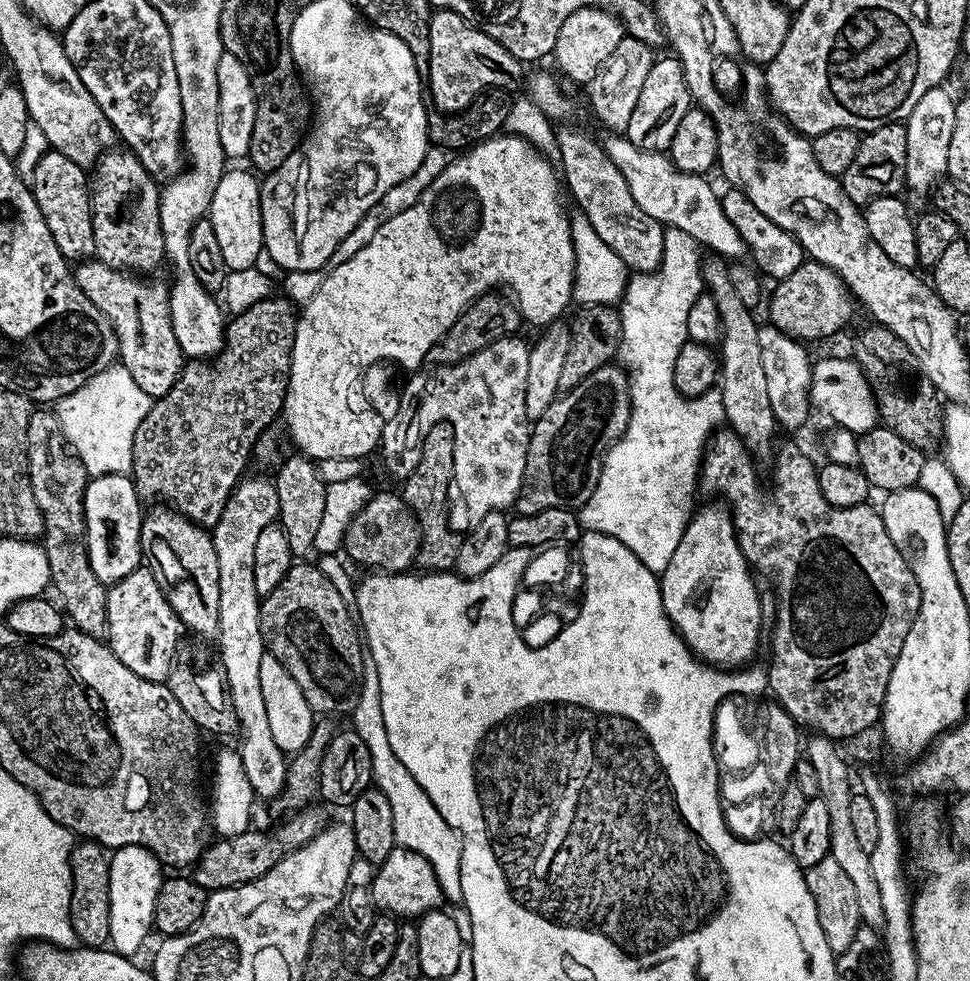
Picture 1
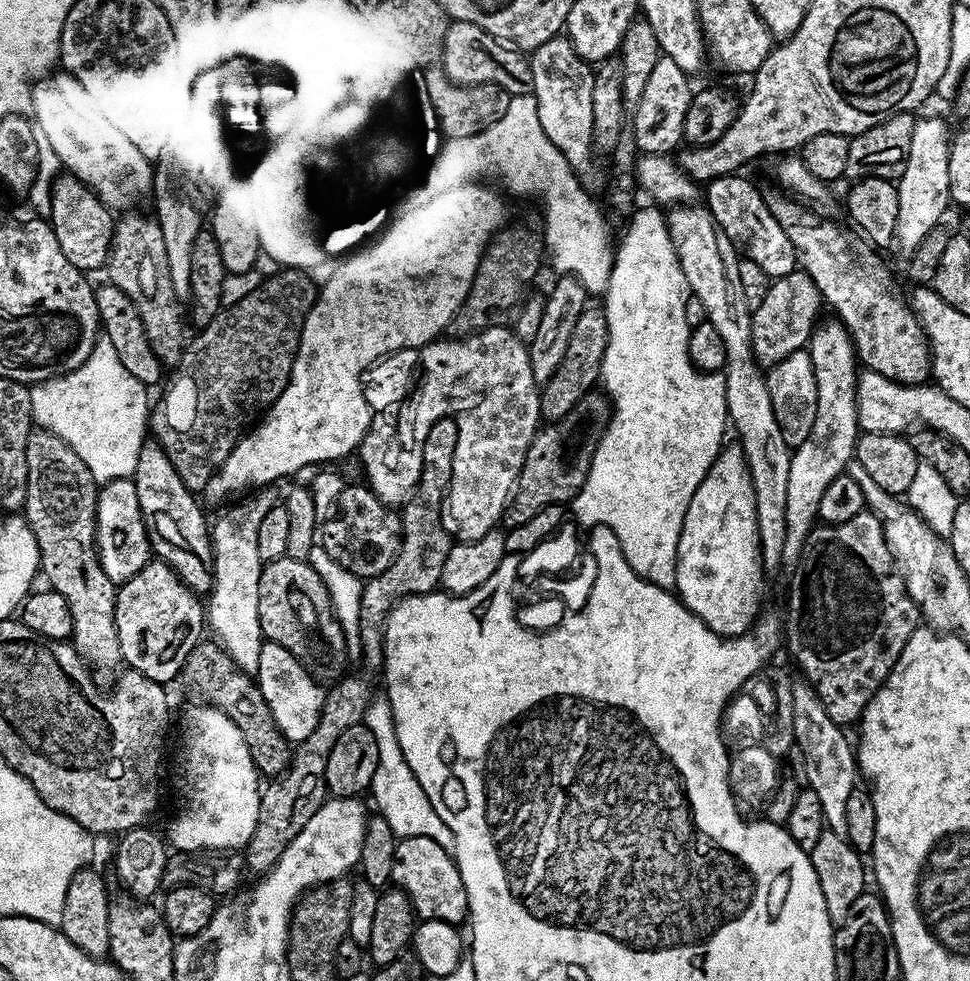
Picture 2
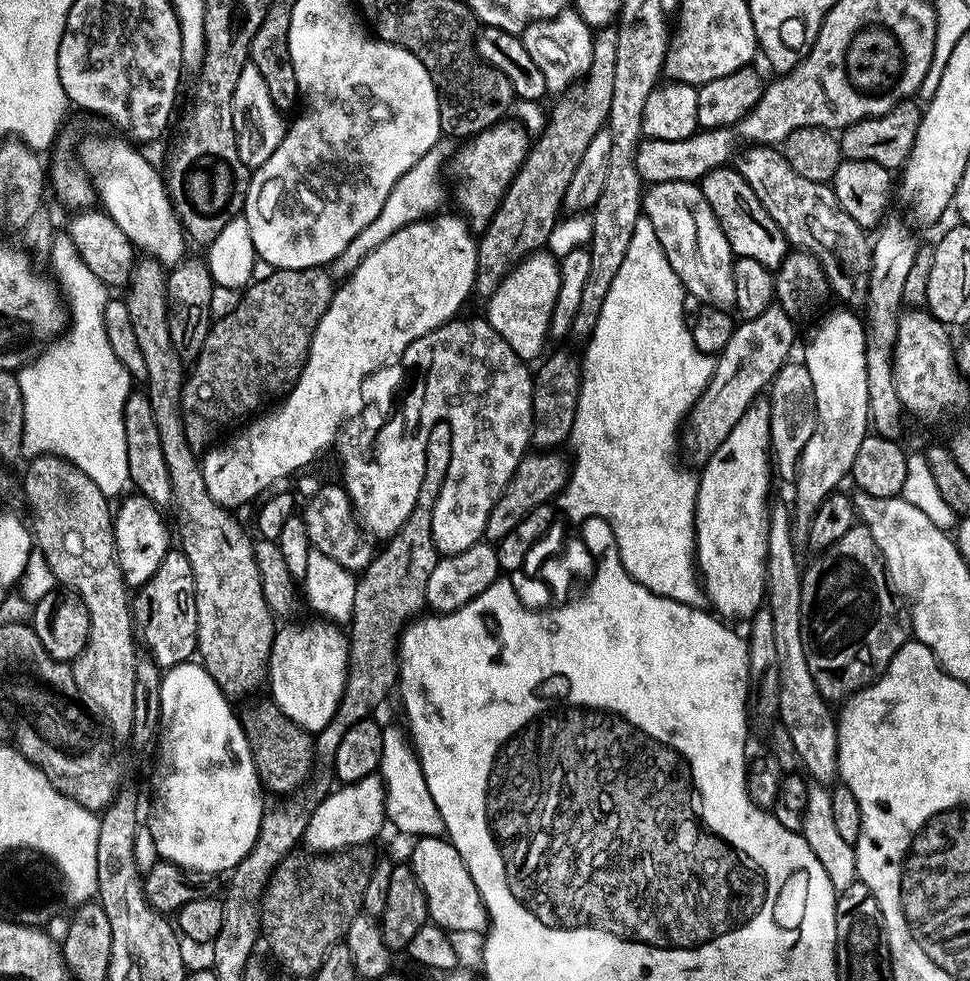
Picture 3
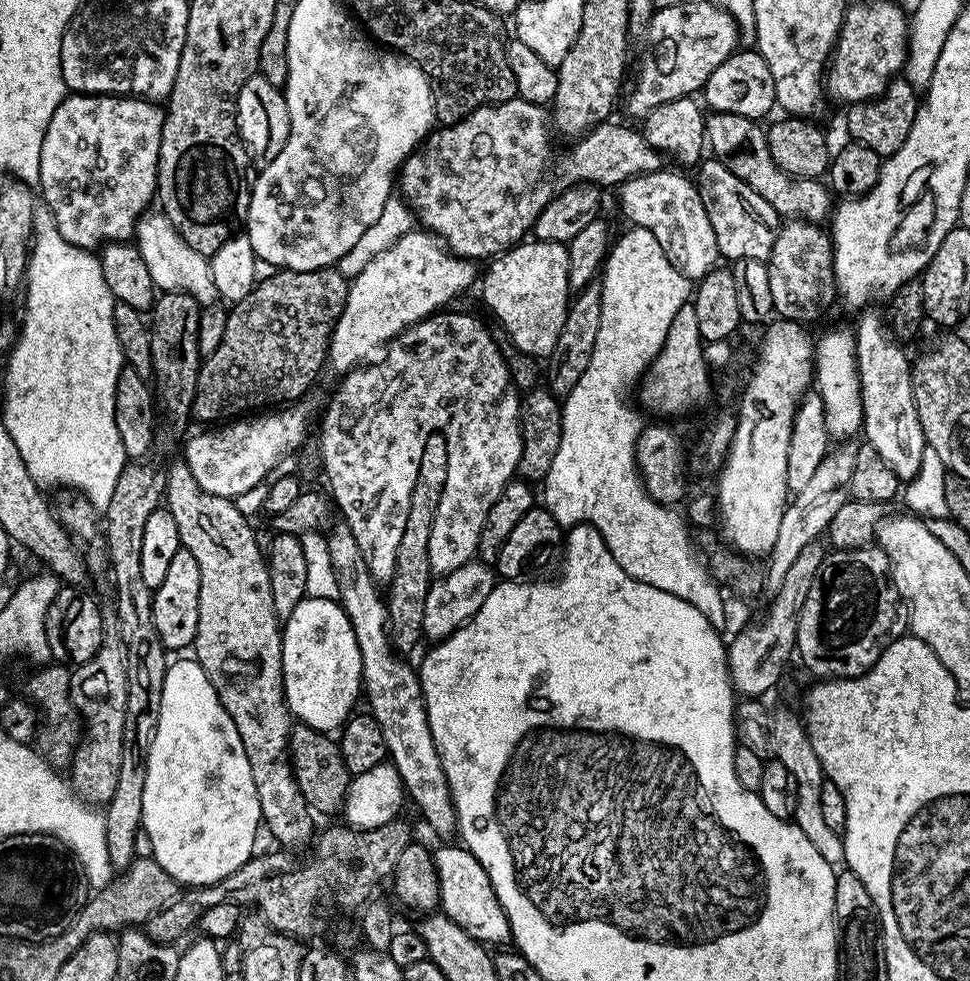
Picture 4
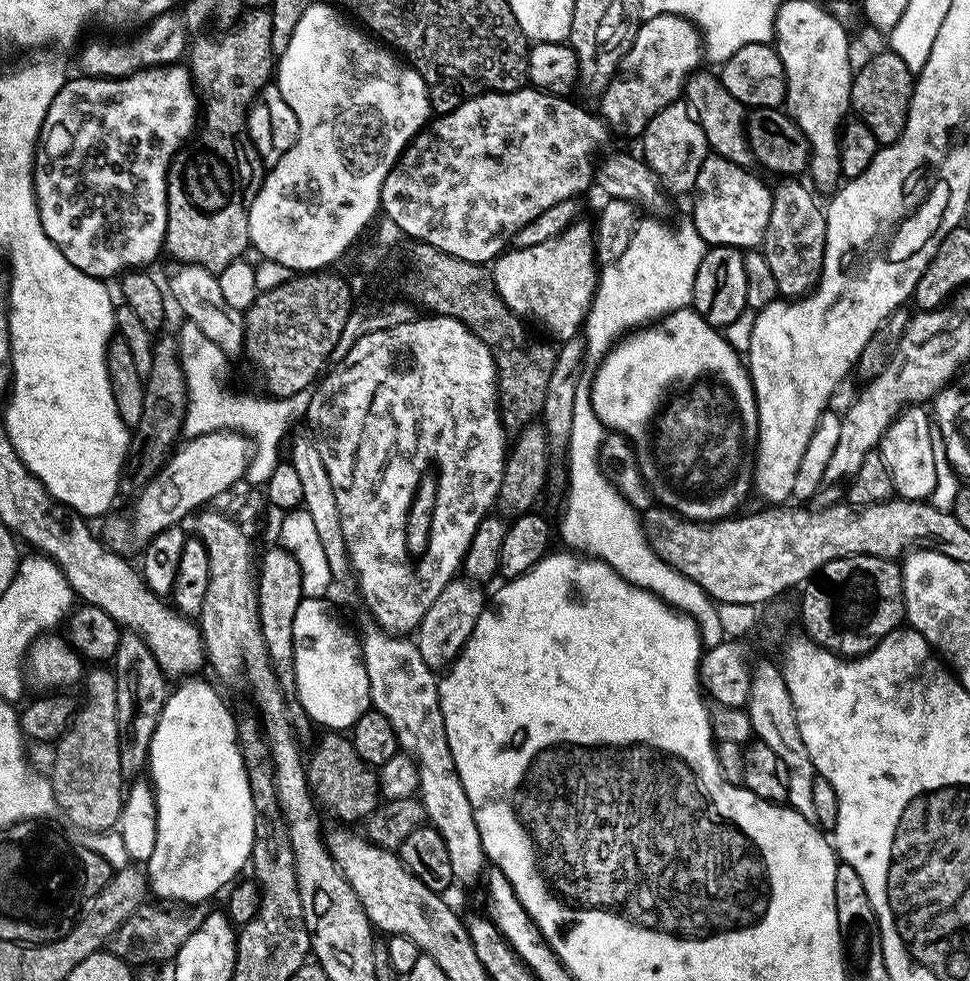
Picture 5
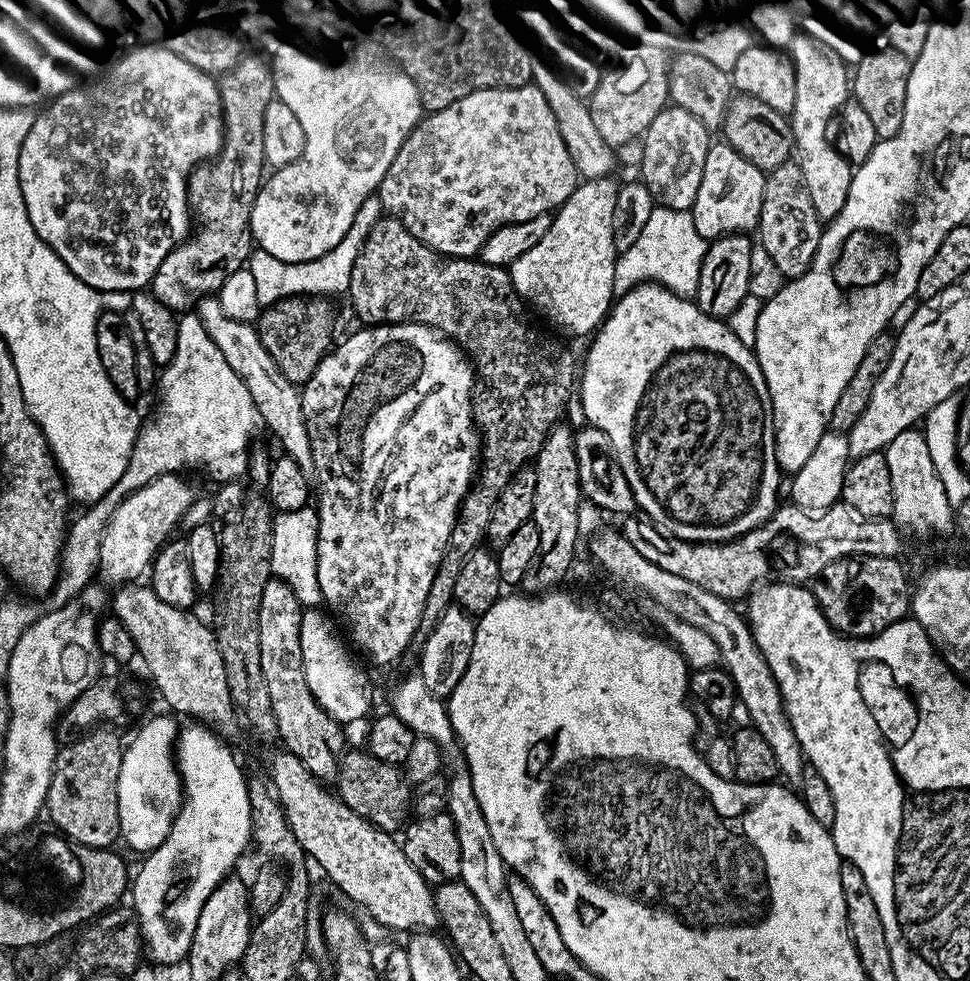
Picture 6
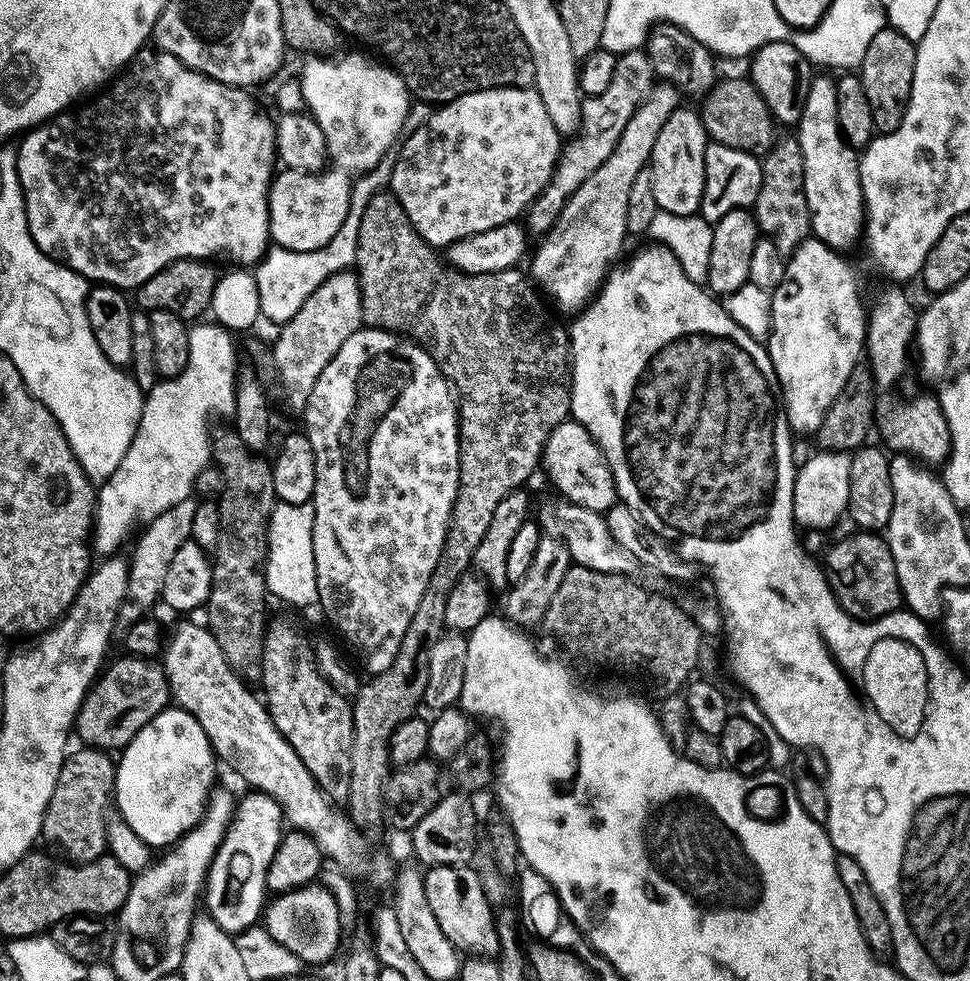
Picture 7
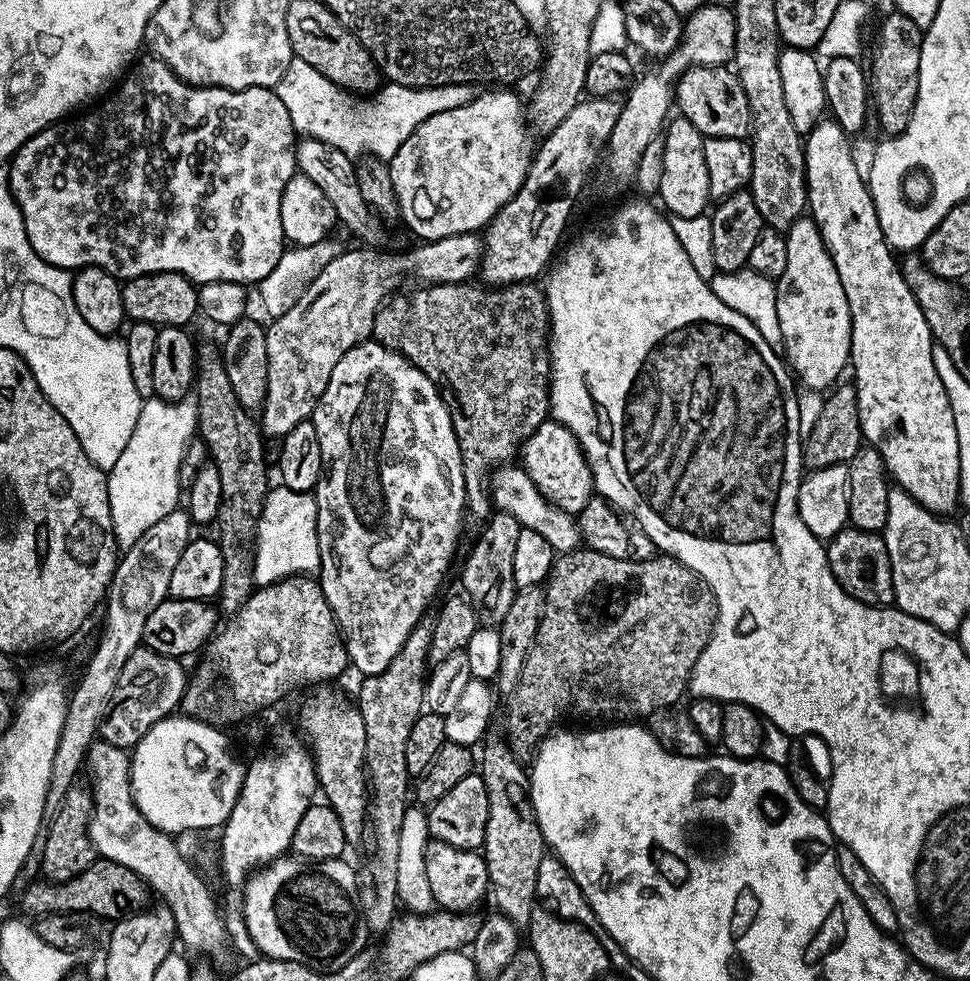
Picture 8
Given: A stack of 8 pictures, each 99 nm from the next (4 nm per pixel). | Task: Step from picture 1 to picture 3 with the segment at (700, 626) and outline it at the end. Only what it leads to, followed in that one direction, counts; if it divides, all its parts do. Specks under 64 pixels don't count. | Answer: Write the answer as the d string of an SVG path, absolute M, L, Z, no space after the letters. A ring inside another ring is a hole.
M758 398L746 410L746 414L742 414L742 418L738 418L738 426L734 426L734 430L730 430L730 434L726 438L726 442L722 442L722 446L718 446L718 450L714 450L714 454L704 463L698 472L698 483L696 486L696 566L698 569L698 579L704 585L704 595L707 603L710 605L711 611L717 617L723 618L728 622L736 622L732 620L751 621L756 615L756 611L761 608L766 600L766 589L768 586L768 509L770 507L770 499L768 500L768 487L772 484L772 476L774 480L774 468L770 460L770 430L767 424L770 422L770 406L767 399Z

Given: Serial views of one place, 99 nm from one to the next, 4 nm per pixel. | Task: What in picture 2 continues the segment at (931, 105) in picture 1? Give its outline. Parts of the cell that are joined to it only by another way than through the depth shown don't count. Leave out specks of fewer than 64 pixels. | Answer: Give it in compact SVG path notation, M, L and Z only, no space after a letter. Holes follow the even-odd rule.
M936 116L917 119L914 142L910 142L910 158L898 181L898 226L895 247L910 254L941 223L944 211L950 208L948 195L948 149L950 132Z

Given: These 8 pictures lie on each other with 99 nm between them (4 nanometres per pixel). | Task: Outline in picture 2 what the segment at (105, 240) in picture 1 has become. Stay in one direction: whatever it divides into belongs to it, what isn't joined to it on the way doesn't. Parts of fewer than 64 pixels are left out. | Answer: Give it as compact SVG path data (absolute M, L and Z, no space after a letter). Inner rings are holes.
M124 214L124 216L115 221L114 231L112 234L112 248L108 252L108 263L106 265L106 273L108 272L108 276L106 276L107 283L113 284L114 286L118 286L118 290L122 290L122 294L126 294L126 298L130 298L130 302L134 302L134 310L138 310L138 318L142 320L142 330L146 332L146 338L148 339L149 346L152 347L154 354L157 358L160 359L161 365L164 366L175 366L180 362L180 355L184 353L184 349L186 347L186 336L184 340L184 324L186 328L186 318L182 313L182 302L181 299L176 295L176 291L174 290L173 283L170 282L170 266L166 263L166 242L162 238L162 230L160 229L160 225L156 223L155 219L151 215L148 216L128 216L132 214Z

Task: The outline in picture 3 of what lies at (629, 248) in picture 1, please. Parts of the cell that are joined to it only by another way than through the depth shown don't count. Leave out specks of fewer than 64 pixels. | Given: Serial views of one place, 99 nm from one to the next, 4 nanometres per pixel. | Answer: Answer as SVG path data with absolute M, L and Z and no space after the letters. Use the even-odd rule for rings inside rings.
M565 10L549 20L535 20L524 28L522 39L526 54L538 62L549 93L563 94L585 76L590 68L593 35L593 29L574 10Z

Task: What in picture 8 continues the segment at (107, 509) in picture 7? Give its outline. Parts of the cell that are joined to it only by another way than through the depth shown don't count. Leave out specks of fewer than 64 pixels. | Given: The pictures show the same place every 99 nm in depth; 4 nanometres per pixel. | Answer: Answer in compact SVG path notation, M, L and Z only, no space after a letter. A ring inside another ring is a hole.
M153 398L141 403L138 423L134 425L134 434L130 434L130 442L126 442L126 450L106 472L112 532L121 549L134 546L150 526L177 511L176 503L182 500L182 458L197 432L195 399L173 402Z

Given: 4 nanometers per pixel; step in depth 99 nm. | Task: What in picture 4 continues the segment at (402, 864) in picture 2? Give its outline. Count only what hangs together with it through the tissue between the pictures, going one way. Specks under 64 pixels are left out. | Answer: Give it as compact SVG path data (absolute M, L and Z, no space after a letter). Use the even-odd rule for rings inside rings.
M457 846L457 848L436 848L434 855L436 857L436 869L438 870L438 886L440 887L440 906L439 911L445 916L449 916L455 924L462 926L462 930L466 930L475 939L480 941L485 946L493 946L492 944L500 944L496 946L504 946L509 943L512 931L508 925L508 919L504 913L504 907L498 902L498 898L494 894L494 886L490 882L490 878L486 874L484 867L478 862L478 858L474 858L474 854L469 852L467 848L463 846Z

